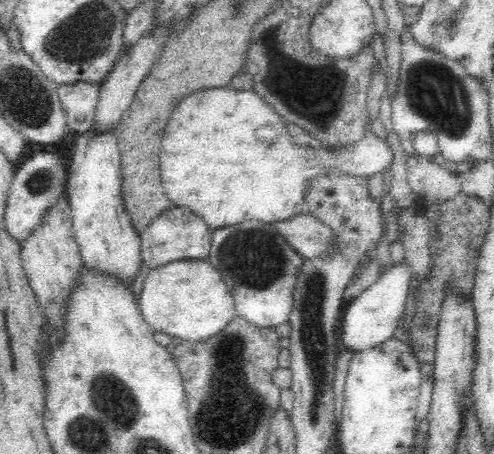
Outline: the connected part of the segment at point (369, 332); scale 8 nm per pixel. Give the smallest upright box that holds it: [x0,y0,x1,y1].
[338,261,415,354]

